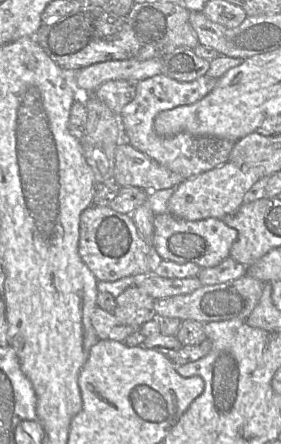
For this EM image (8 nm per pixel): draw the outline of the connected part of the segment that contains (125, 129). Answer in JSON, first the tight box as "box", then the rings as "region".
{"box":[119,73,235,179],"region":[[[161,73],[137,82],[135,97],[124,106],[119,115],[122,139],[125,138],[133,147],[161,166],[179,174],[183,179],[195,177],[226,163],[235,145],[232,140],[213,136],[195,136],[185,132],[161,137],[156,134],[153,127],[158,113],[199,101],[212,91],[217,80],[204,75],[191,82],[180,82]]]}

